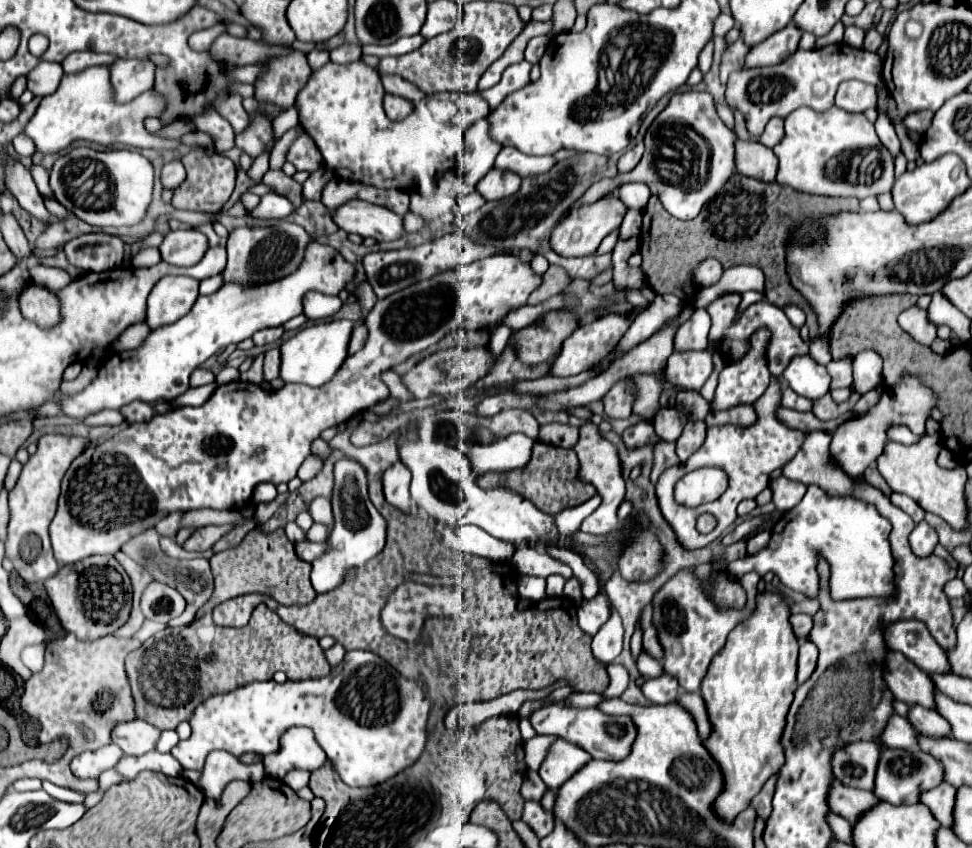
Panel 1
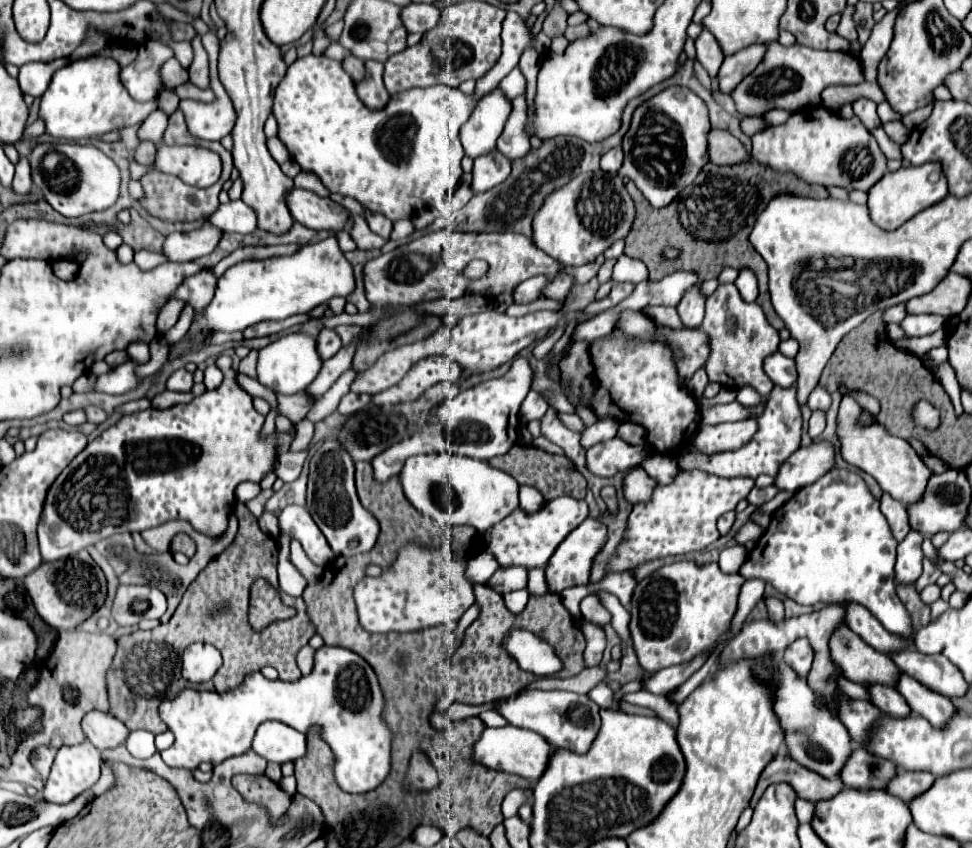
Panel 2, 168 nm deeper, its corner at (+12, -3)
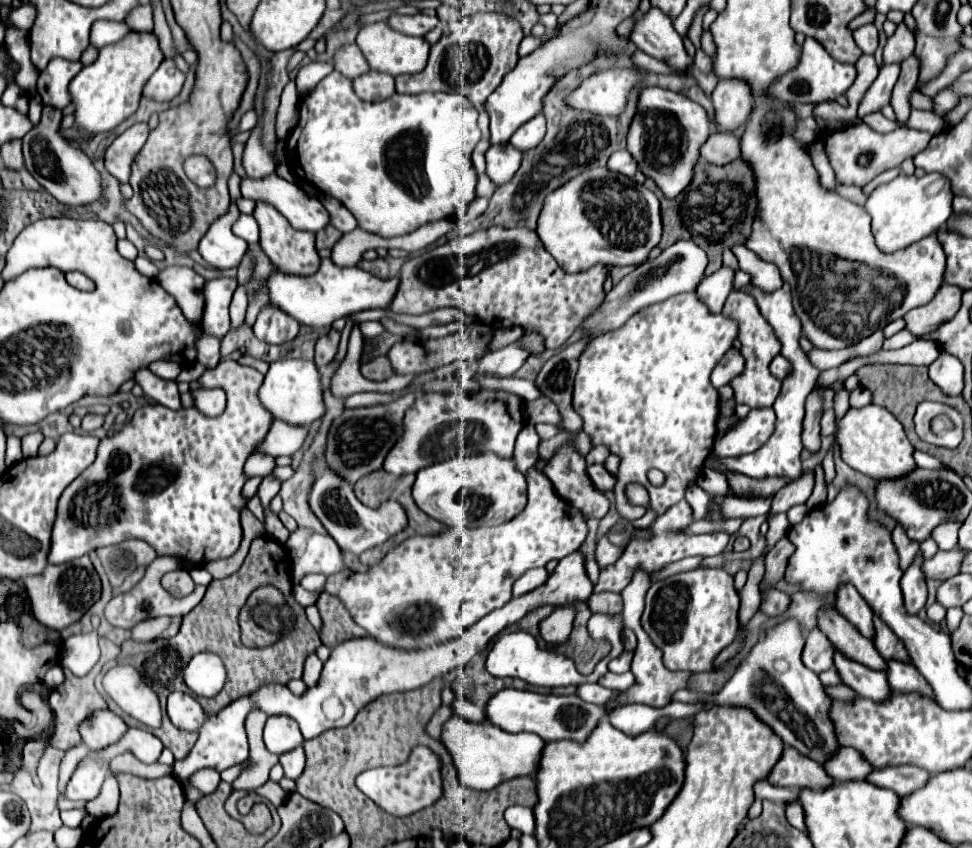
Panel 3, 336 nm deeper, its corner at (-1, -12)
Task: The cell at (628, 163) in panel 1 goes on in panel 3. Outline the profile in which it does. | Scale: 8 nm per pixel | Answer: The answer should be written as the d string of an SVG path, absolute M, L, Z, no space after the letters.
M618 150L618 152L614 152L614 154L610 156L608 168L610 168L612 172L620 172L620 174L624 174L624 176L634 178L634 172L636 172L636 160L630 156L630 152Z

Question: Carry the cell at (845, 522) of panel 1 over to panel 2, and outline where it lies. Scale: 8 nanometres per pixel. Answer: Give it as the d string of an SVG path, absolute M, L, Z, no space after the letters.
M833 469L829 471L827 475L823 475L821 479L817 479L815 483L811 485L805 485L803 489L799 489L775 515L773 519L773 525L769 527L769 531L763 533L763 537L757 541L757 547L751 551L751 555L747 555L745 563L741 565L739 569L739 575L743 575L745 579L763 579L767 583L771 583L779 593L787 595L789 599L801 603L801 605L815 605L815 603L859 603L863 607L867 607L879 621L881 625L885 625L887 631L891 633L897 633L897 635L903 635L903 637L909 637L913 631L911 631L911 619L909 619L909 613L905 611L905 607L901 605L897 593L895 593L895 583L893 583L893 577L895 577L895 571L893 571L893 565L895 565L895 547L897 547L897 541L893 539L891 531L889 531L889 523L885 519L885 515L881 513L879 509L879 501L869 493L865 481L853 473L853 471L847 471L847 469Z

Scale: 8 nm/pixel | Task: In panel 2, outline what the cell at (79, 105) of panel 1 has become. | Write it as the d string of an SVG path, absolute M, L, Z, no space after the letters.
M103 57L77 59L57 69L39 105L39 119L45 121L45 131L55 139L81 141L101 137L115 129L141 125L155 109L151 103L139 103L129 97L117 79L117 69L117 61Z

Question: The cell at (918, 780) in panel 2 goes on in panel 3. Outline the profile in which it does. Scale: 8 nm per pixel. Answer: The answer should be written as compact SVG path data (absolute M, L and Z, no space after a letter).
M900 764L900 766L886 766L880 770L872 770L866 780L880 786L880 788L890 788L894 790L898 796L910 794L912 790L920 788L922 784L926 784L926 780L930 778L930 774L922 768L910 766L910 764Z

